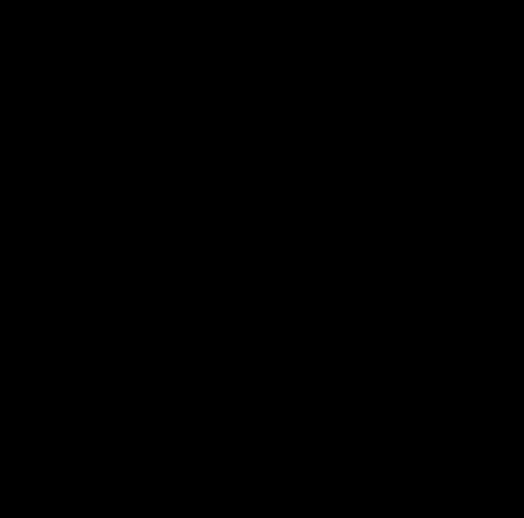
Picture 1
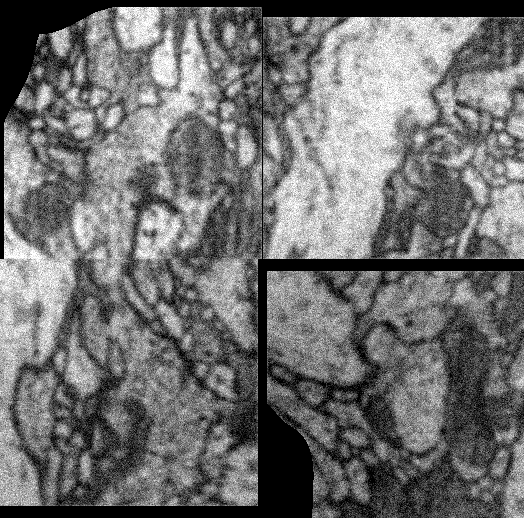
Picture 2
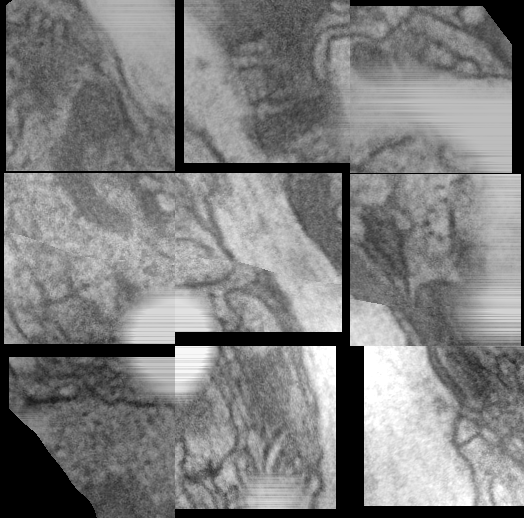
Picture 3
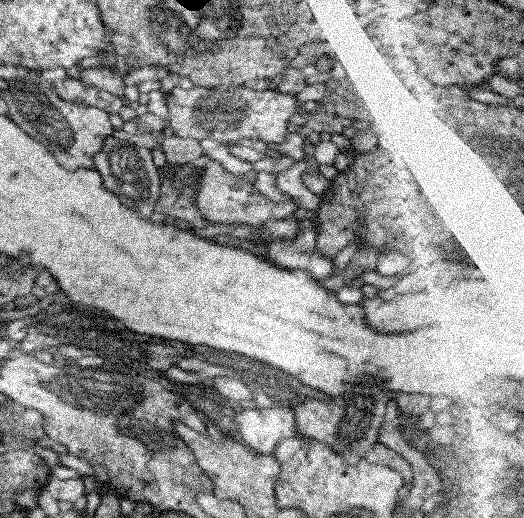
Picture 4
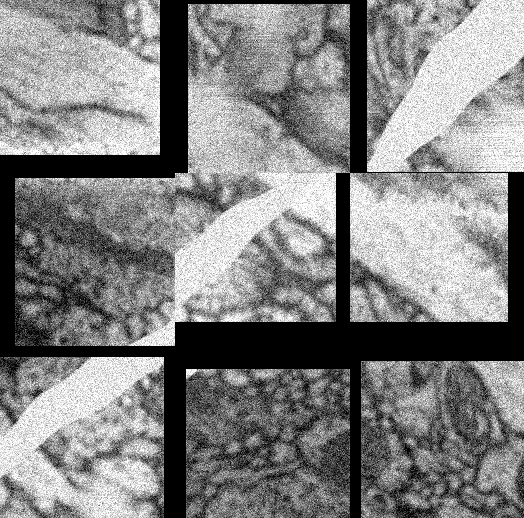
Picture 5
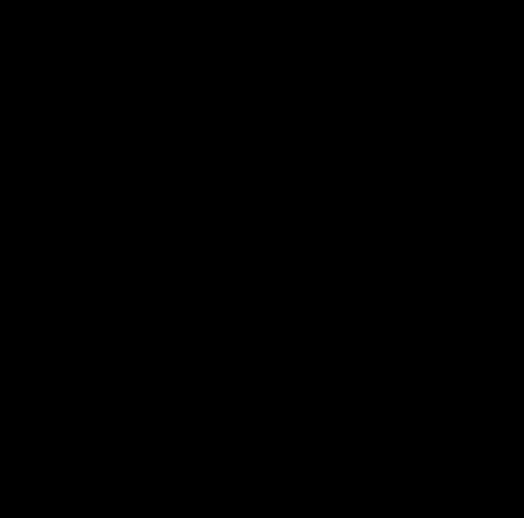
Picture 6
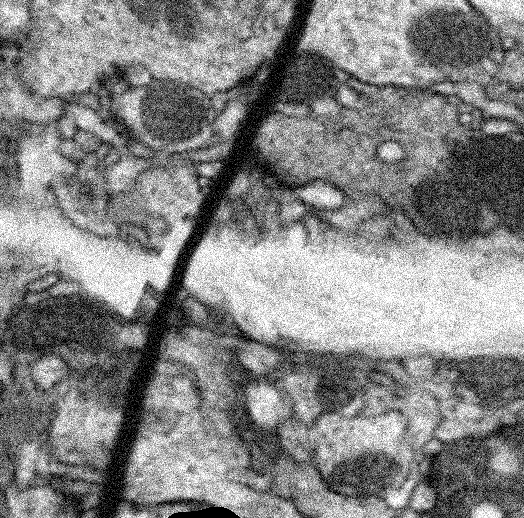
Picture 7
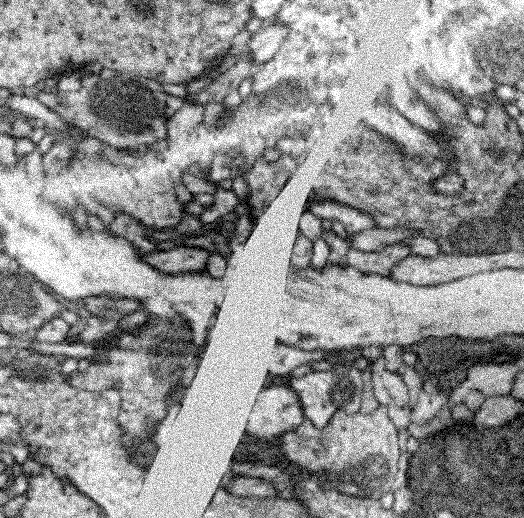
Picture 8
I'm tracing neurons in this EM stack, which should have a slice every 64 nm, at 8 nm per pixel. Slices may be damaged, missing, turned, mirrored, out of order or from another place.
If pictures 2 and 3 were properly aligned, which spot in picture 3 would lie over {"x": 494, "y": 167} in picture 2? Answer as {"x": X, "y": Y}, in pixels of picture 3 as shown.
{"x": 245, "y": 470}

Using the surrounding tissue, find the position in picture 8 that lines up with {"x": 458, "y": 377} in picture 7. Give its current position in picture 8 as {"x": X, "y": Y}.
{"x": 417, "y": 361}

